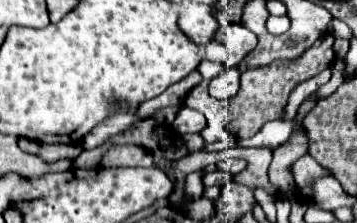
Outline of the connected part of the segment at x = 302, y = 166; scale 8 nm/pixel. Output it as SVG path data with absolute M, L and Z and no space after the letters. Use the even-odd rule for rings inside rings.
M305 154L305 156L301 156L295 164L293 164L293 174L295 174L295 182L297 182L297 186L301 188L301 194L303 194L303 198L307 200L309 198L309 182L313 180L313 178L317 178L317 176L325 176L325 174L329 174L325 168L321 168L309 154Z

